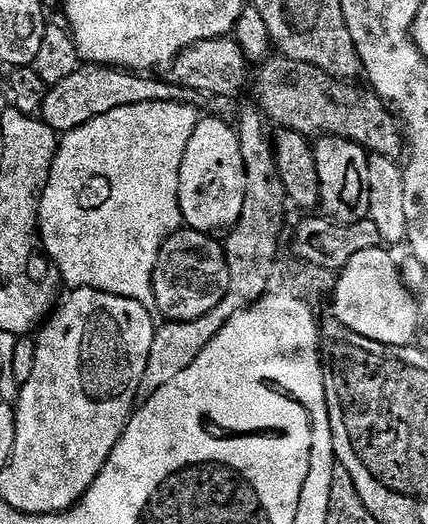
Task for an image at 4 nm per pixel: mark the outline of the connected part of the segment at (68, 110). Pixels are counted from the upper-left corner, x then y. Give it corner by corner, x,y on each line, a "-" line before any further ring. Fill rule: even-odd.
95,63
80,65
77,72
60,84
50,87
45,96
39,116
51,130
64,134
81,127
93,118
99,118
105,112
111,112
119,107
131,107
143,103
179,103
196,108
203,107
207,102
206,95
193,88
185,88
168,79
159,80
157,76
123,71
118,67
99,66

